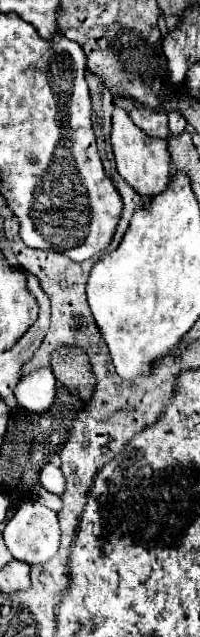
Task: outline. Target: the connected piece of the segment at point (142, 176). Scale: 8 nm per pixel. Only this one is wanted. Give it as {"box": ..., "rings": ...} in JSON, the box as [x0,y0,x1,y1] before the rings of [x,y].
{"box":[111,109,171,197],"rings":[[[115,109],[113,113],[113,133],[111,145],[115,153],[115,163],[119,175],[141,195],[141,197],[155,197],[163,193],[171,181],[171,153],[167,149],[165,139],[153,139],[145,135],[123,109]]]}

